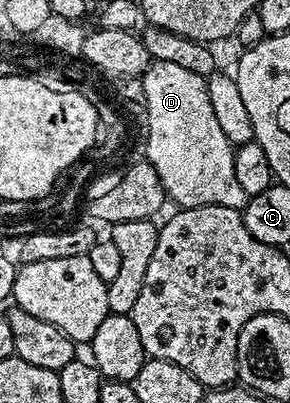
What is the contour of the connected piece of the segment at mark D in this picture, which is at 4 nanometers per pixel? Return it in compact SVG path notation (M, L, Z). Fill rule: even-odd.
M154 61L150 65L149 71L143 76L145 83L145 104L143 113L149 117L149 139L145 142L145 150L147 160L155 168L155 172L159 172L159 180L163 184L166 195L170 199L173 198L181 208L190 206L231 206L234 208L244 207L247 196L243 192L243 188L239 188L239 184L235 180L235 168L233 167L233 151L234 147L230 146L227 136L223 136L223 131L220 130L219 124L215 121L215 111L211 109L211 100L207 96L207 88L205 87L206 79L200 78L195 72L187 72L187 68L179 68L179 64L167 64L166 62Z

